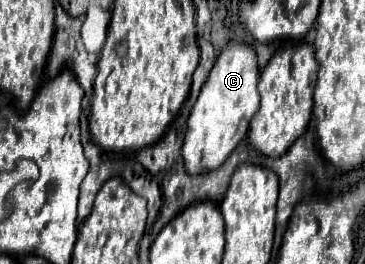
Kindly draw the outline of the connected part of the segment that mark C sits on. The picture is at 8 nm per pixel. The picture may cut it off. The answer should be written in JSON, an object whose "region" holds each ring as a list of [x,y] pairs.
{"region":[[[229,42],[219,54],[201,94],[187,120],[185,142],[181,148],[185,170],[189,174],[205,174],[217,170],[233,152],[233,148],[247,136],[249,122],[259,110],[259,66],[255,50],[241,42]]]}

